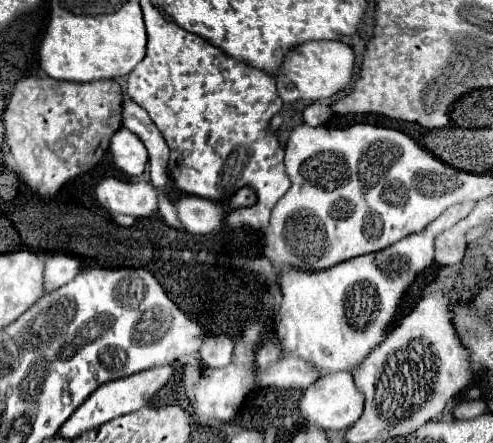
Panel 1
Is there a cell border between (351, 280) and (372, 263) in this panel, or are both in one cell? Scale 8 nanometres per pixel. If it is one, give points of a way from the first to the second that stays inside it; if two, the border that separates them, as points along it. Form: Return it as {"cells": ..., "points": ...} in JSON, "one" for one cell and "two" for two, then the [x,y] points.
{"cells":"one","points":[[362,275]]}

